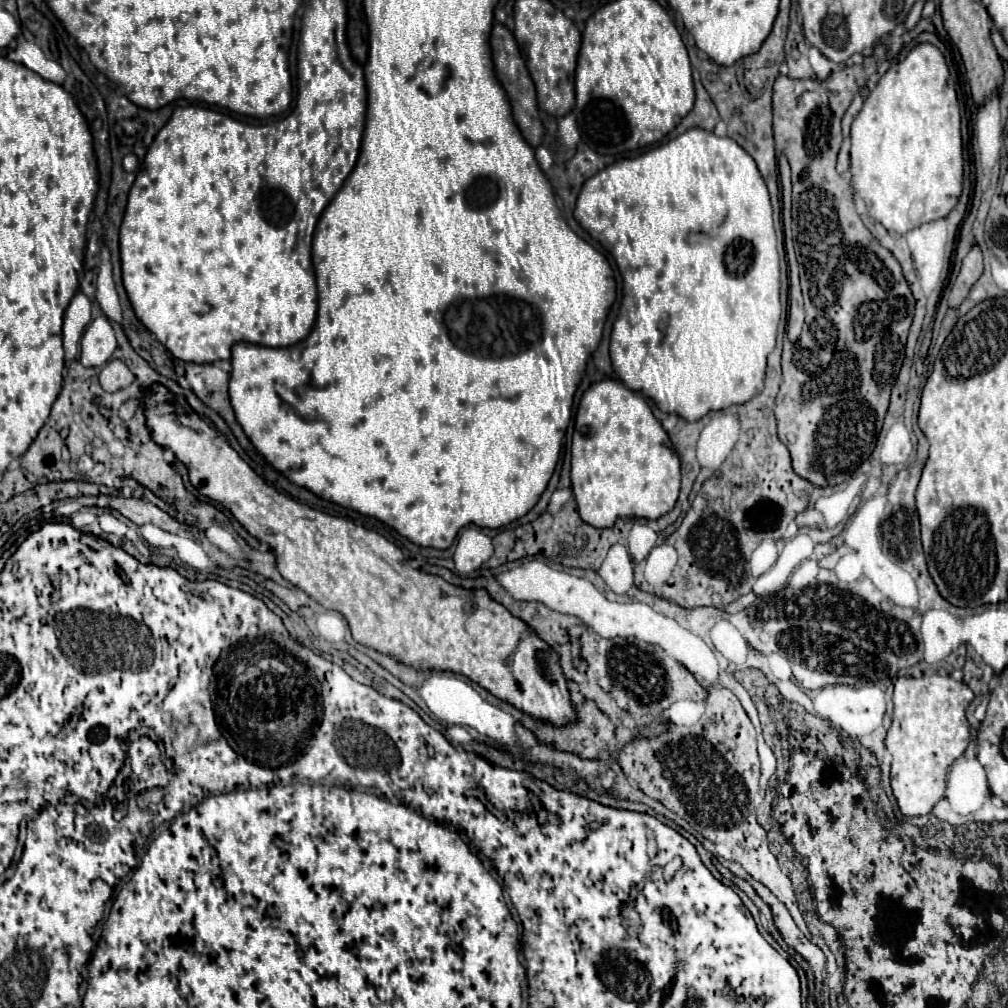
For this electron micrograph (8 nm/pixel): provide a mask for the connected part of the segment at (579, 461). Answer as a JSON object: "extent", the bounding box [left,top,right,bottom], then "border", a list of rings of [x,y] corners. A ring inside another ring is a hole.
{"extent":[571,379,680,529],"border":[[[601,379],[599,383],[591,385],[579,403],[571,445],[571,487],[581,519],[599,529],[609,529],[623,517],[653,521],[667,515],[675,507],[680,486],[680,460],[661,423],[653,417],[647,401],[613,379]]]}

